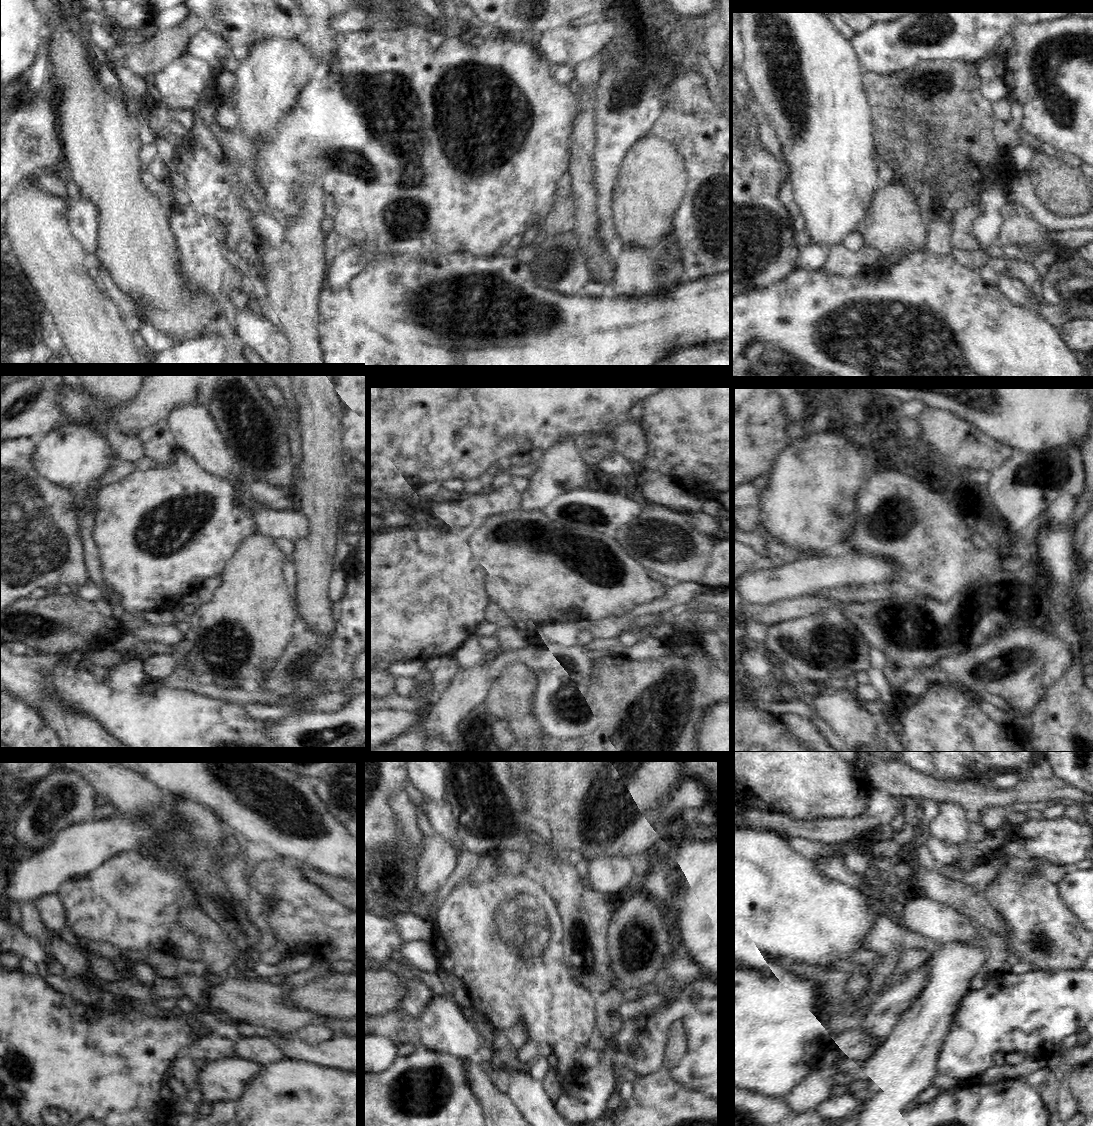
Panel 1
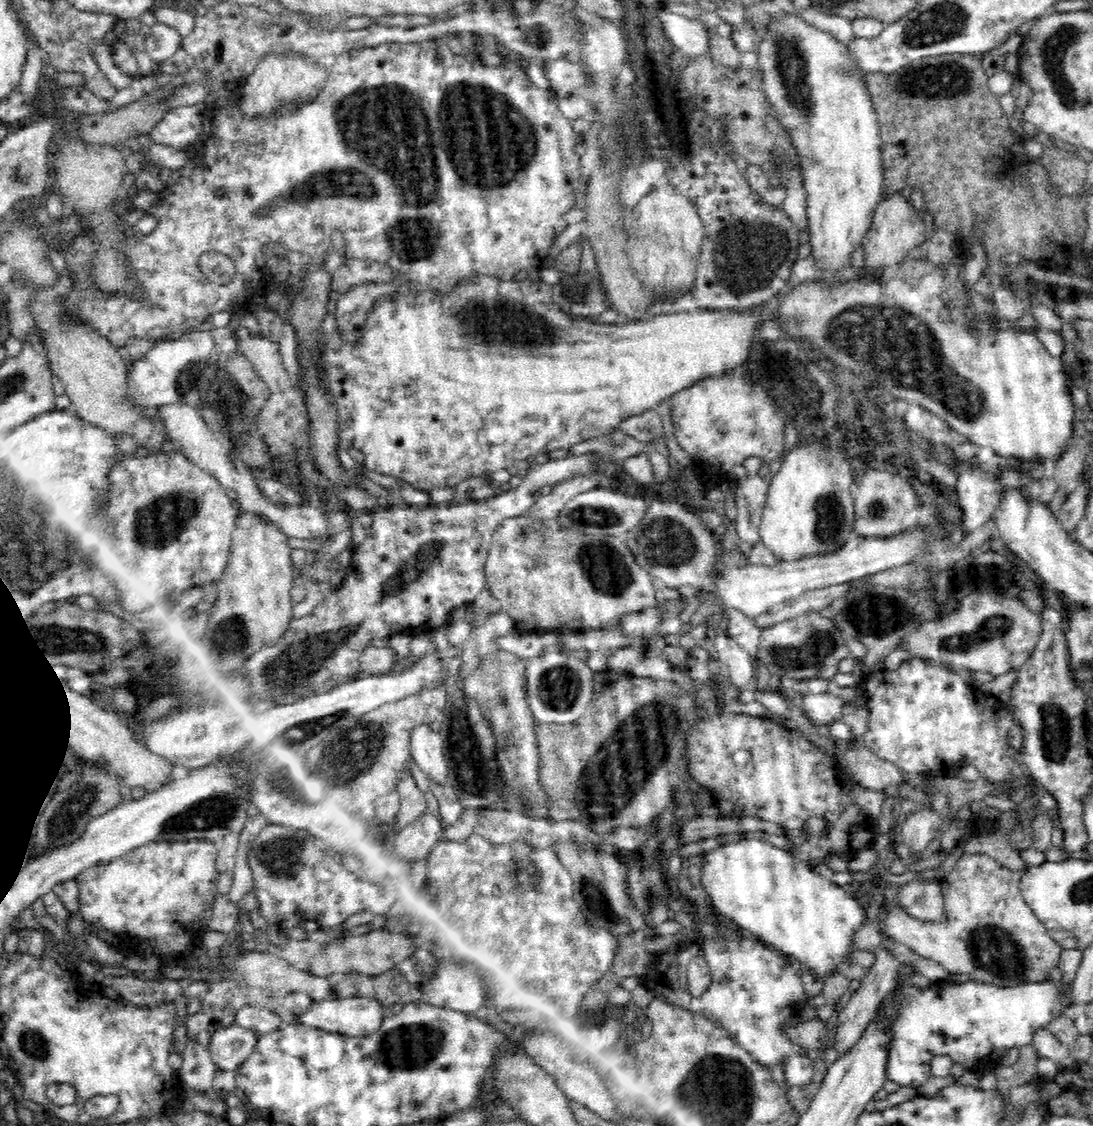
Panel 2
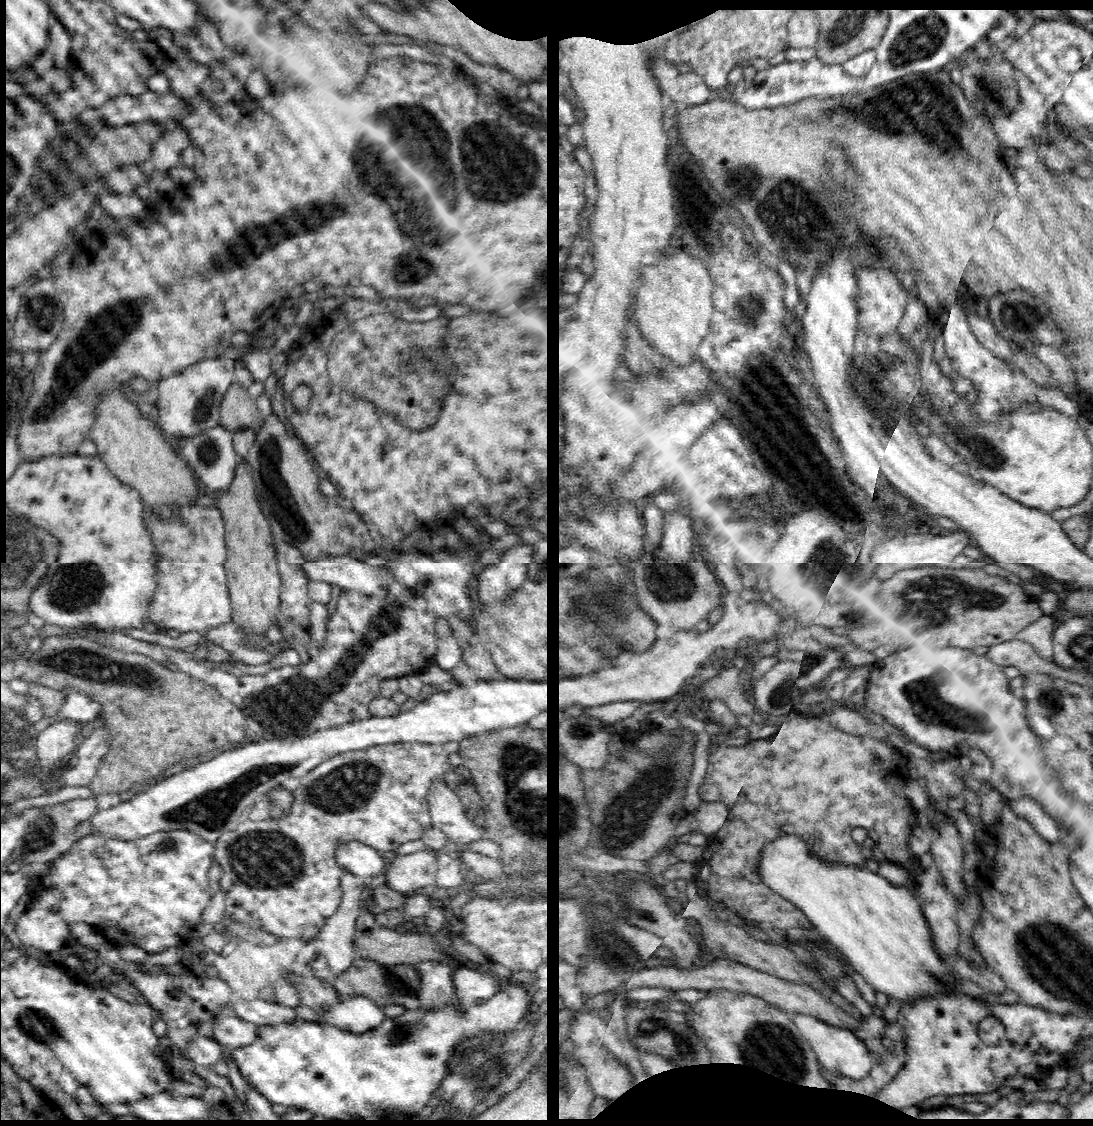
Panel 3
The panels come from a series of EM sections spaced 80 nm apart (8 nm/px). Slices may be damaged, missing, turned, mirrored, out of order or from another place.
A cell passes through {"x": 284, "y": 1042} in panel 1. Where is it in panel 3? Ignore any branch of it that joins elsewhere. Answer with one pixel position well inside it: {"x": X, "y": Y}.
{"x": 358, "y": 1014}

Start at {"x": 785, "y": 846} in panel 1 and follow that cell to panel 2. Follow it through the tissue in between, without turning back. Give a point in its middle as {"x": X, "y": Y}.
{"x": 768, "y": 893}

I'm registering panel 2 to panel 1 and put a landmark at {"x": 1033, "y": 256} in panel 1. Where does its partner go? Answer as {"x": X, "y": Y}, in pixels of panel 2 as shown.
{"x": 1026, "y": 252}

